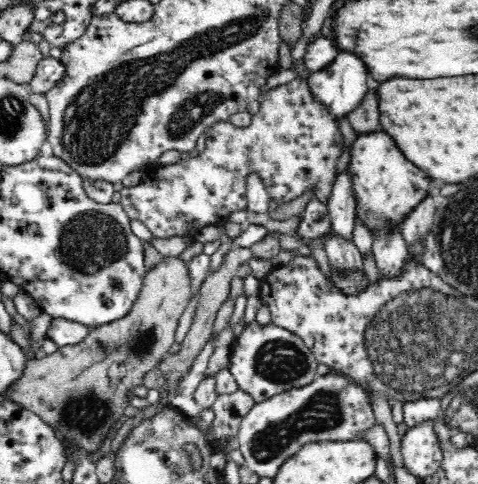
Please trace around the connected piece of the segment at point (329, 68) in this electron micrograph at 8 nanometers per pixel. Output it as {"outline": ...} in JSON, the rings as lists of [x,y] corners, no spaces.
{"outline":[[[341,51],[334,60],[330,61],[330,64],[324,66],[322,71],[308,72],[304,79],[308,83],[310,99],[314,103],[322,105],[334,117],[334,123],[338,124],[340,118],[348,116],[355,108],[358,108],[369,93],[366,85],[366,76],[368,76],[368,71],[364,63],[356,60],[354,54]]]}

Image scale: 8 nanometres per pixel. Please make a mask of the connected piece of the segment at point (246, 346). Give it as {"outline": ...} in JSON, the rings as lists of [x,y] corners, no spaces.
{"outline":[[[252,322],[244,328],[236,339],[228,369],[235,376],[240,389],[249,392],[254,397],[255,402],[262,402],[262,400],[266,400],[278,392],[284,392],[289,388],[298,388],[314,380],[318,374],[318,364],[319,360],[306,346],[304,339],[300,339],[300,336],[291,330],[276,326],[272,322],[264,326],[258,326]]]}

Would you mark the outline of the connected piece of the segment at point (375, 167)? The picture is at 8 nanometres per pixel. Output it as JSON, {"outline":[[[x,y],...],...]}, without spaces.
{"outline":[[[382,130],[357,135],[351,146],[346,175],[350,177],[350,188],[354,191],[355,221],[360,220],[374,237],[382,232],[401,232],[412,212],[429,196],[430,178],[410,164]]]}

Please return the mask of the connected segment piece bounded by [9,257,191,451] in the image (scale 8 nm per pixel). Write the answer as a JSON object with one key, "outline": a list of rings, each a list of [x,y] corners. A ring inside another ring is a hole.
{"outline":[[[178,257],[165,258],[158,268],[147,272],[144,288],[139,293],[130,312],[121,319],[108,324],[89,329],[82,342],[74,346],[59,348],[54,354],[43,358],[28,360],[24,376],[17,382],[9,398],[35,412],[53,429],[60,430],[67,440],[79,442],[86,450],[96,451],[106,438],[110,427],[123,414],[123,409],[129,404],[131,389],[142,382],[142,376],[156,364],[159,364],[167,351],[176,343],[176,328],[182,312],[190,302],[191,278],[189,270]],[[122,366],[124,378],[112,382],[110,368]]]}

